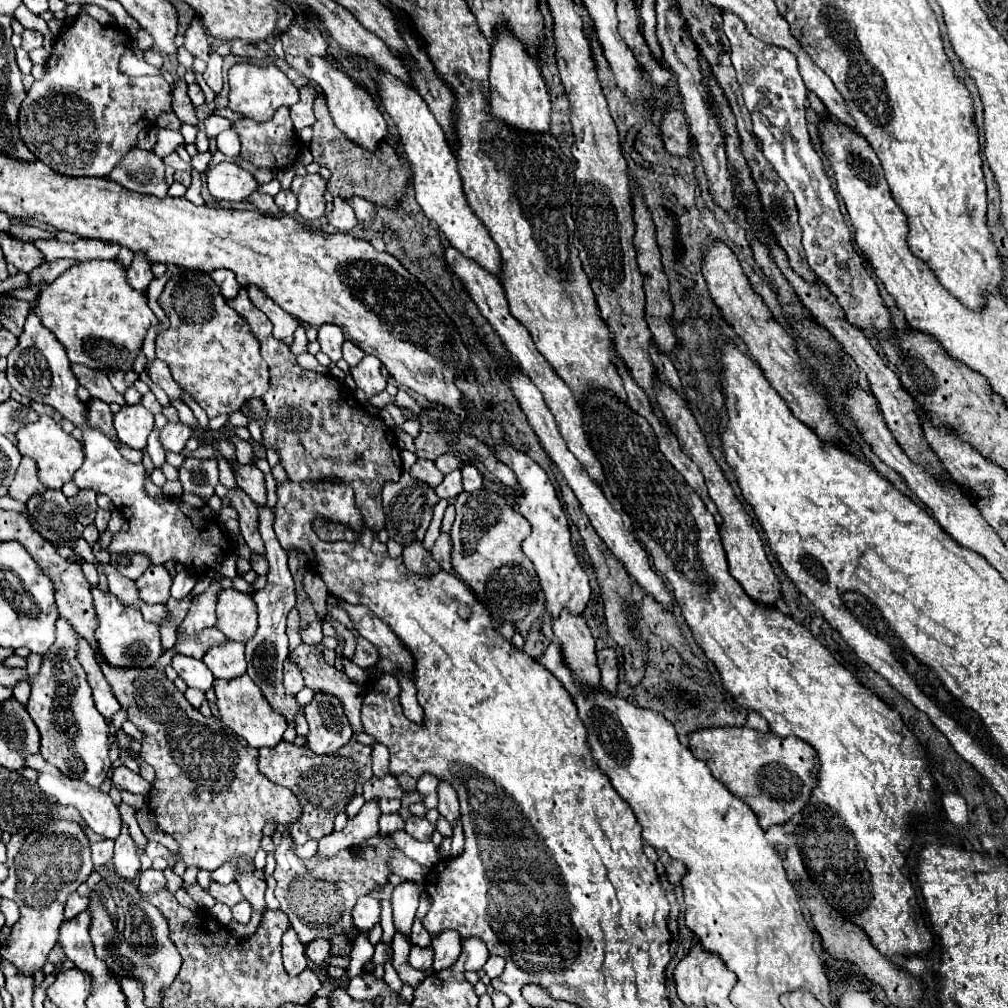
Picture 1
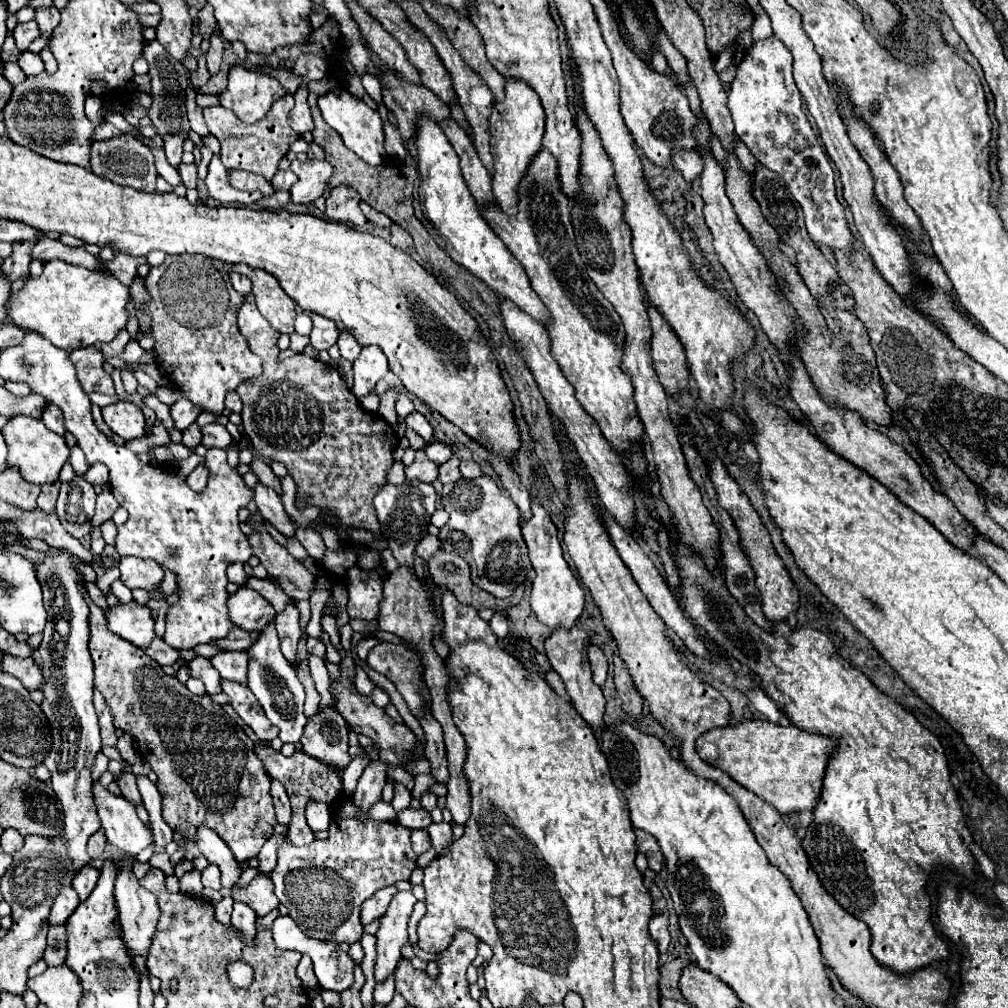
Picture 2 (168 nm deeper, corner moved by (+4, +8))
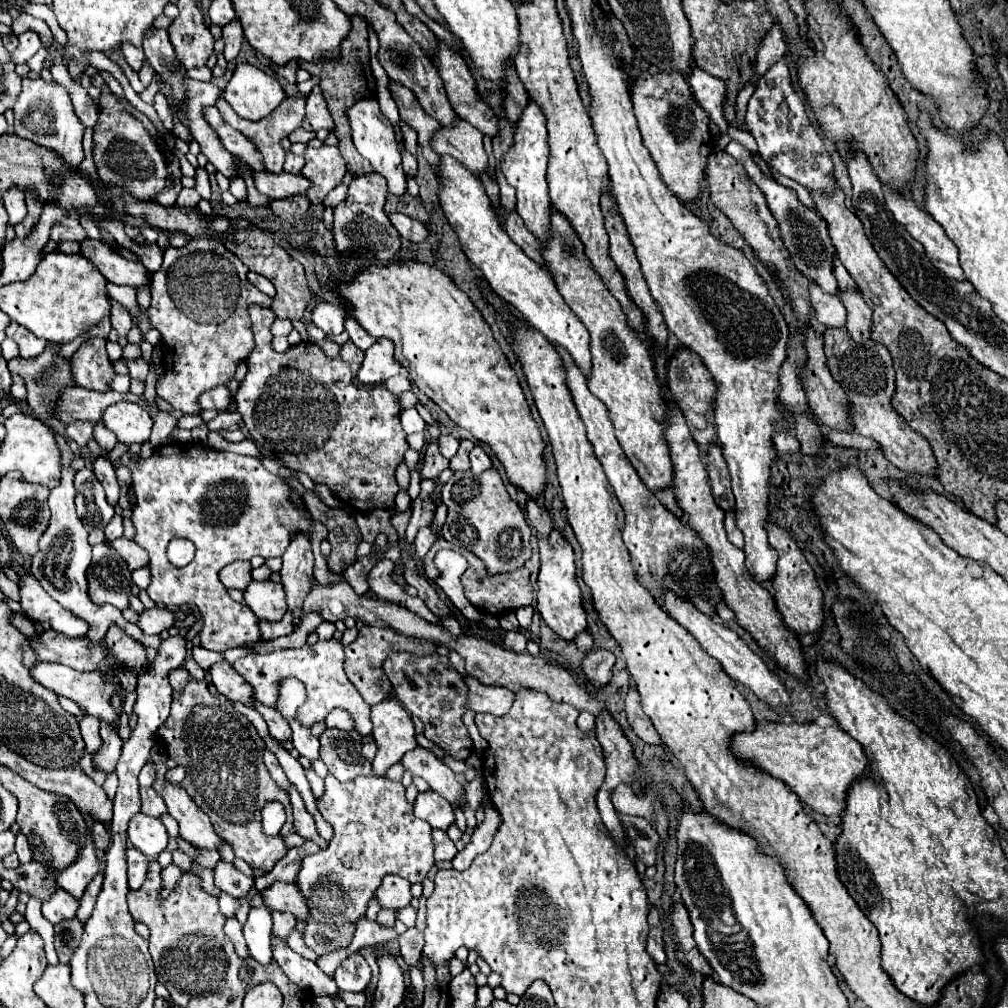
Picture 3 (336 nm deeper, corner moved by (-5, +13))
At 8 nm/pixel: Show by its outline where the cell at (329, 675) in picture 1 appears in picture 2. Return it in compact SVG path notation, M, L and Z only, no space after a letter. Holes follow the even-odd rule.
M344 657L340 663L338 663L338 669L340 669L340 675L336 679L330 679L330 693L334 695L334 705L336 709L340 711L340 715L346 719L348 727L356 733L362 733L366 737L370 737L382 751L380 751L380 757L388 757L386 763L392 763L392 765L402 765L404 761L408 761L410 757L414 757L414 733L404 725L404 723L396 723L394 719L390 719L386 715L384 709L376 707L372 703L372 697L370 695L360 695L354 687L354 677L356 677L356 667L354 667L354 661L352 657Z

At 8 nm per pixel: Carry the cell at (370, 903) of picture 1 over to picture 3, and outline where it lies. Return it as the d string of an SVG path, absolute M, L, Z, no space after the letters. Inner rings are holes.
M385 876L381 886L377 888L375 896L379 898L379 904L385 908L405 908L409 906L413 894L411 894L411 882L401 876Z

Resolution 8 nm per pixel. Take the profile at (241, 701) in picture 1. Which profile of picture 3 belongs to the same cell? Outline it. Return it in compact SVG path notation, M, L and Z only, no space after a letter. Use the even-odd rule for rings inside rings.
M255 702L255 710L265 718L267 726L269 726L269 734L273 734L273 738L277 738L279 742L291 740L291 726L285 722L285 718L277 710L261 706L259 702Z

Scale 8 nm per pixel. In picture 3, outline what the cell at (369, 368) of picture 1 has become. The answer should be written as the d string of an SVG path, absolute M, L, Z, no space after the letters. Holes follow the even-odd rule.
M379 338L369 350L365 350L365 360L357 378L363 384L379 384L391 376L397 376L399 370L401 364L393 356L393 342L389 338Z

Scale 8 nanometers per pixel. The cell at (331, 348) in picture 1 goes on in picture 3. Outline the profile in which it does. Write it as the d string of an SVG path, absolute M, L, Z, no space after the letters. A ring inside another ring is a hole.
M319 302L313 308L311 320L325 334L341 334L343 332L343 320L345 320L345 308L339 306L339 304Z

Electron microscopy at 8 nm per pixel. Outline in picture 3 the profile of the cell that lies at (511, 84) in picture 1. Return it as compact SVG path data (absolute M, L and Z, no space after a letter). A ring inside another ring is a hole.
M535 102L523 110L517 128L515 128L515 142L513 148L501 160L501 170L511 186L517 188L517 214L523 218L527 230L537 240L549 240L549 212L551 212L551 198L549 188L545 182L545 170L549 162L549 144L547 144L547 128L545 116L541 114Z

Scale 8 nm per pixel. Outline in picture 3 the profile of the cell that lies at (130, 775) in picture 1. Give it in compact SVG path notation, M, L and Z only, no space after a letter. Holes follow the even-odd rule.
M141 788L141 812L153 818L161 818L165 814L165 802L153 788Z

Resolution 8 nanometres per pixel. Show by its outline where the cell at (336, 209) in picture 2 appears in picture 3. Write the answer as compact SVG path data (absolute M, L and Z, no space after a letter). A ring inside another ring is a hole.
M373 172L353 178L353 182L349 184L347 198L333 210L333 236L337 252L357 252L365 260L371 260L373 256L377 264L389 264L395 260L397 252L401 250L401 236L383 210L385 194L387 182L381 174Z

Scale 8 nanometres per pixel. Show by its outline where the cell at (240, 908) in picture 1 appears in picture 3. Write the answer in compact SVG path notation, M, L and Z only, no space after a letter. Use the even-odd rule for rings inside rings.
M251 908L249 918L247 918L245 926L243 926L243 934L245 934L245 940L247 940L251 956L259 964L267 966L273 960L271 940L269 940L269 934L271 934L271 912L267 908Z

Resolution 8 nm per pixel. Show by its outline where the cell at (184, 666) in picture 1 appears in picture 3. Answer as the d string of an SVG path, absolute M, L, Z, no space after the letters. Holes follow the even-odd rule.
M227 660L211 666L211 682L231 702L241 702L245 706L253 706L253 702L255 702L253 688L247 686L245 678L241 678L241 674L237 674Z

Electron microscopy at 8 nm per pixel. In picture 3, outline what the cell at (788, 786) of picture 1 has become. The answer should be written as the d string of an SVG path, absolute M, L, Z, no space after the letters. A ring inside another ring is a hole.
M761 722L753 732L743 732L733 738L733 754L745 762L753 762L763 772L787 782L803 804L825 816L843 816L847 792L853 782L869 772L869 760L845 730L839 726L821 728L815 722L775 724Z

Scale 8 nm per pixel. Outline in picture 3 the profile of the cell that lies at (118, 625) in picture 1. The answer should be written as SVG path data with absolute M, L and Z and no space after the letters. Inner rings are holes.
M149 608L141 614L141 620L139 620L139 628L147 634L147 636L153 636L153 634L159 634L163 630L169 630L173 624L177 622L177 612L175 610L167 610L167 608Z

